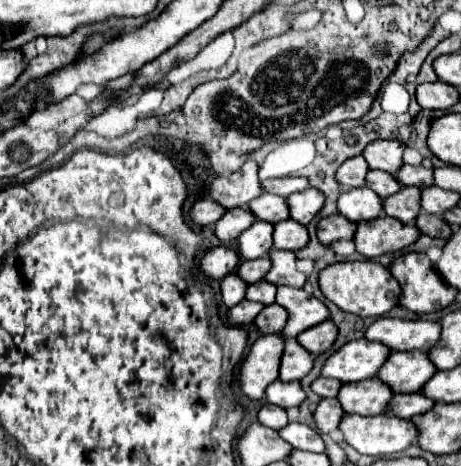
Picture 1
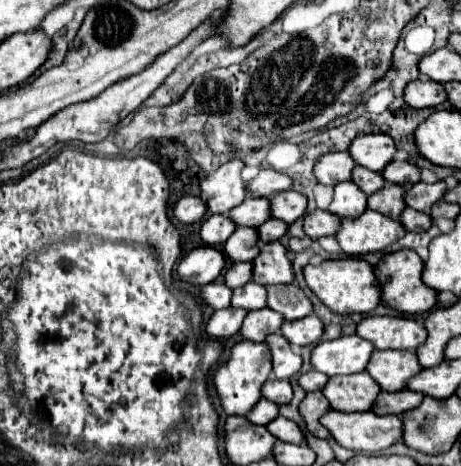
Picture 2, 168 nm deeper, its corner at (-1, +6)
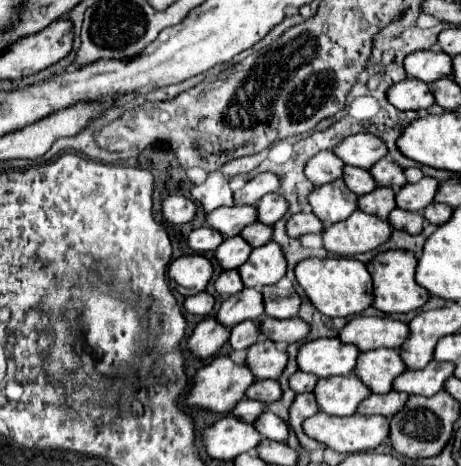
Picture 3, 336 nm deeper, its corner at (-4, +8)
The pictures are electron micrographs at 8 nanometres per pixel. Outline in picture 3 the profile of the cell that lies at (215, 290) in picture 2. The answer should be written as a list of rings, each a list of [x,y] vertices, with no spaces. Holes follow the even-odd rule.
[[[200,292],[200,294],[196,294],[196,296],[186,298],[184,306],[186,306],[186,310],[188,310],[190,314],[206,316],[206,314],[214,308],[214,302],[216,302],[216,298],[214,298],[212,294],[208,294],[208,292]]]

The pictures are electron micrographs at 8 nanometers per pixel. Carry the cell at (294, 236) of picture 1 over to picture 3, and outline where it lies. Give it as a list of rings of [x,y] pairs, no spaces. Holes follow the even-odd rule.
[[[256,222],[256,224],[252,224],[252,228],[248,226],[240,234],[242,234],[242,238],[248,244],[252,244],[252,248],[258,248],[258,246],[264,246],[264,244],[268,244],[272,240],[272,232],[274,232],[272,226],[266,226],[266,224]]]

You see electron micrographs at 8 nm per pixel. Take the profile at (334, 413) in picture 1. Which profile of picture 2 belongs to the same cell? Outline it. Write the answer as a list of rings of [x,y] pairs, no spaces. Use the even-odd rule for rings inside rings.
[[[309,392],[305,400],[299,404],[299,412],[307,424],[307,430],[317,438],[329,438],[329,432],[319,424],[321,414],[329,410],[329,402],[325,402],[325,396],[321,392]]]

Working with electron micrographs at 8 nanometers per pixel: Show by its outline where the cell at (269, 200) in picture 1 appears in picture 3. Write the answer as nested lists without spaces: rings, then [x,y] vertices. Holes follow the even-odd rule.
[[[222,206],[210,212],[206,218],[208,226],[222,232],[224,238],[230,238],[238,236],[246,226],[256,222],[256,206]]]

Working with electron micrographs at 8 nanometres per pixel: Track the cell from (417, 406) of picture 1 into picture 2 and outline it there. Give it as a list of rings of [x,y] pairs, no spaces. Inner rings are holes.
[[[399,390],[399,392],[381,392],[377,396],[377,400],[373,402],[371,410],[375,414],[403,414],[411,408],[417,408],[417,404],[421,404],[423,394],[413,392],[413,390]]]

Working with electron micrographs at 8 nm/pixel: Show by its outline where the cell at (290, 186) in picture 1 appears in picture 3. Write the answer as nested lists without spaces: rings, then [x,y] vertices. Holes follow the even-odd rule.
[[[260,172],[254,176],[250,182],[246,182],[244,188],[234,192],[236,204],[258,204],[258,200],[268,194],[268,192],[278,192],[280,190],[280,176],[274,172]]]

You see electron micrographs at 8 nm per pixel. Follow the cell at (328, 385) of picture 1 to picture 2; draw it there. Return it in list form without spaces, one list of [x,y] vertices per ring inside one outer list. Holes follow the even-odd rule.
[[[311,370],[311,372],[307,372],[307,374],[301,374],[301,376],[299,376],[299,386],[301,386],[305,392],[321,390],[321,388],[325,386],[325,382],[327,382],[327,380],[329,380],[329,378],[327,378],[325,374]]]

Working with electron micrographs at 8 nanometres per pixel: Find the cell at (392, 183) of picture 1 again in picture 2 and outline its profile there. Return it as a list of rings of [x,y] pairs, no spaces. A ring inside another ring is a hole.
[[[355,166],[355,168],[353,168],[351,180],[353,180],[353,182],[361,188],[361,192],[365,192],[367,196],[373,194],[373,192],[377,192],[377,190],[383,188],[383,184],[385,184],[385,180],[381,178],[379,172],[367,170],[367,168],[363,168],[363,166]]]

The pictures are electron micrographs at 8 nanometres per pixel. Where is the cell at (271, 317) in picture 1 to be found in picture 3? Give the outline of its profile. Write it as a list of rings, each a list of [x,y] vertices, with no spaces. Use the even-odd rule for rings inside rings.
[[[246,320],[246,322],[236,324],[236,328],[232,328],[230,346],[232,346],[234,350],[246,350],[246,348],[250,348],[258,338],[260,338],[260,322],[258,322],[258,320]]]

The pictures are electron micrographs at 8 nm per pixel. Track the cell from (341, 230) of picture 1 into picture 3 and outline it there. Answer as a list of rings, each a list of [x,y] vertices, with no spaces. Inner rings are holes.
[[[300,212],[300,214],[294,214],[294,216],[288,220],[286,230],[288,230],[288,236],[300,238],[302,234],[324,232],[324,222],[322,222],[316,214],[312,214],[312,212],[308,212],[308,214]]]

